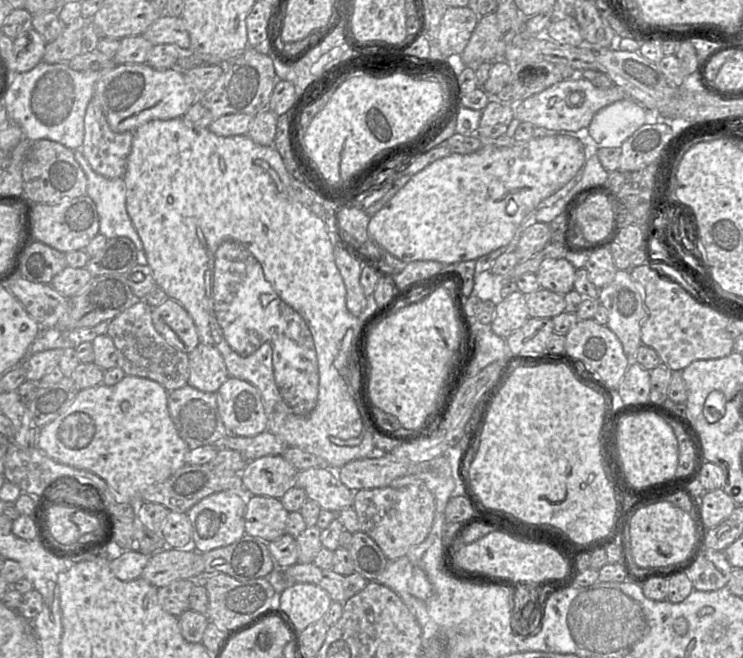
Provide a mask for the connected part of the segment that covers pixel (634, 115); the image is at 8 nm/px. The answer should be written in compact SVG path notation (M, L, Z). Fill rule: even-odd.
M624 98L600 109L592 118L588 132L599 148L621 147L647 123L651 114L631 98Z

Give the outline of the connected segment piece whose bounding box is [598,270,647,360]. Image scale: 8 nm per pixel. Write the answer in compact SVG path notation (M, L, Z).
M617 270L614 279L599 289L598 302L608 312L606 326L622 343L624 352L632 360L642 345L642 325L647 317L642 290L629 270Z

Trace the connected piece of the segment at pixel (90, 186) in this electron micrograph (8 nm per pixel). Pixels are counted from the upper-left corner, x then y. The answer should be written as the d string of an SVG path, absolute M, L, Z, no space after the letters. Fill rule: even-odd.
M81 147L73 150L74 157L83 169L87 178L86 195L88 195L95 203L98 217L99 217L99 232L107 239L114 237L127 237L135 245L138 252L137 264L148 264L146 259L143 243L134 228L132 221L126 210L126 186L122 177L108 179L96 173L88 161L84 157Z

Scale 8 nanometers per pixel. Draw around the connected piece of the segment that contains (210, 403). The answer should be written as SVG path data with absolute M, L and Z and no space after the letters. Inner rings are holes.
M186 384L168 392L168 410L179 436L189 449L218 444L228 435L218 412L217 394L215 392L202 392Z

